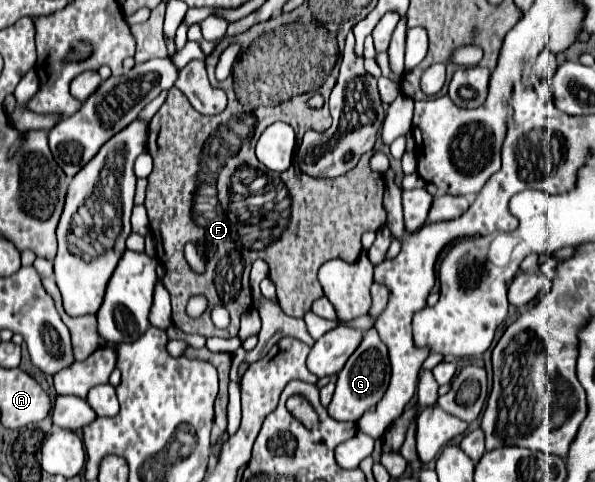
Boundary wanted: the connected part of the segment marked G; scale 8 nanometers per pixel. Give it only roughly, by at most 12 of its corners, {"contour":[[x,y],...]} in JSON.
{"contour":[[375,329],[339,373],[327,407],[359,421],[391,379],[389,351]]}

